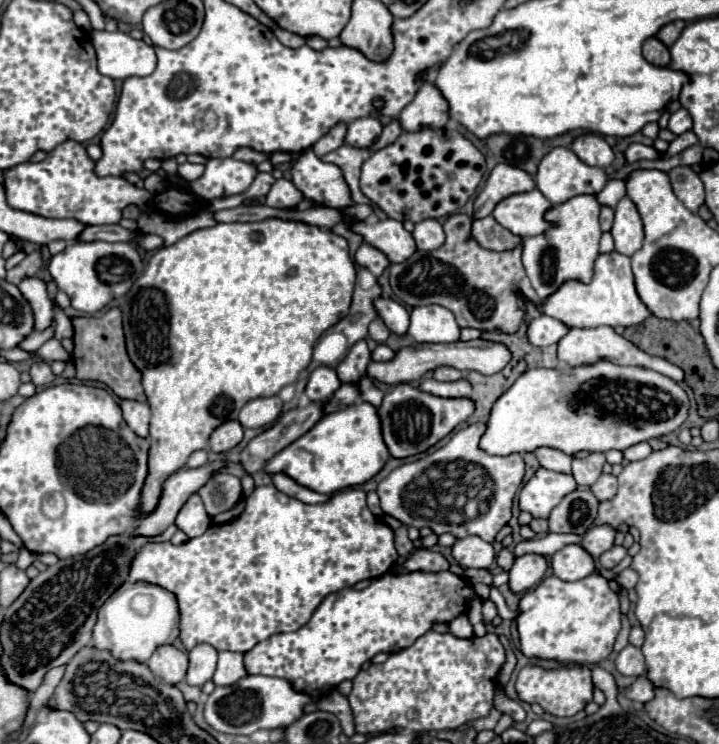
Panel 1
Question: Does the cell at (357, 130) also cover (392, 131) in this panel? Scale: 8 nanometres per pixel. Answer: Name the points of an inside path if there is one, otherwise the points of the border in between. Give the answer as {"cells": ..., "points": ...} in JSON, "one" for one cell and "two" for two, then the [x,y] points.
{"cells":"two","points":[[369,149],[378,140],[378,137],[380,137],[380,135],[382,134],[384,123]]}

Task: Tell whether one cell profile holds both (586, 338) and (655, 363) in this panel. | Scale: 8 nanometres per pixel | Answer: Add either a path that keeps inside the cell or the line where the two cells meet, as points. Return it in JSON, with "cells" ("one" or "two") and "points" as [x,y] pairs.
{"cells":"one","points":[[621,347]]}

